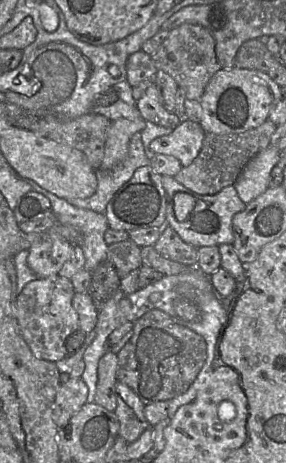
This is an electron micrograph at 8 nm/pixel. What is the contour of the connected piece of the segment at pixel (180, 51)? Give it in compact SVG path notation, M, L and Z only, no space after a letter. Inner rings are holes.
M184 23L169 31L168 37L150 55L158 70L169 74L185 93L186 118L199 122L200 99L211 77L222 67L215 54L215 39L208 29L201 25Z

